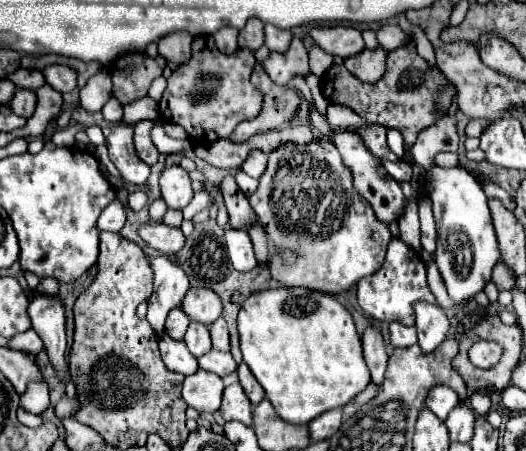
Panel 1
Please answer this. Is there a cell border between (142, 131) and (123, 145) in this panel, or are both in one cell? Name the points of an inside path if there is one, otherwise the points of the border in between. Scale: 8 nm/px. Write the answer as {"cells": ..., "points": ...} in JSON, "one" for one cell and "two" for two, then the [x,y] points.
{"cells":"two","points":[[134,127],[133,142],[136,157],[139,157],[143,162],[145,162],[145,164],[148,164],[151,167]]}

